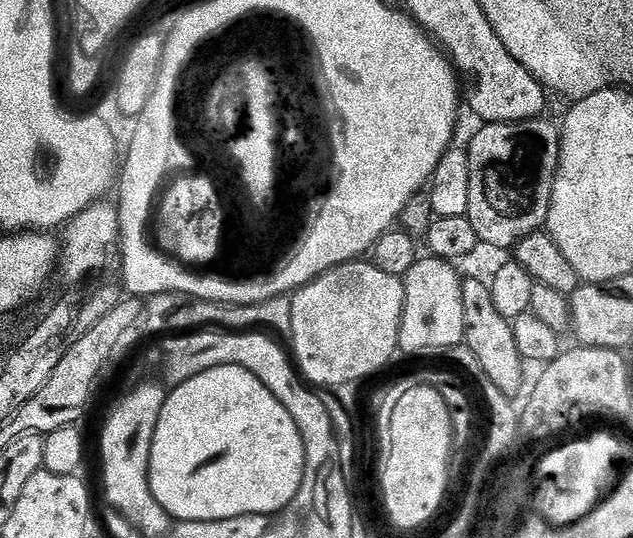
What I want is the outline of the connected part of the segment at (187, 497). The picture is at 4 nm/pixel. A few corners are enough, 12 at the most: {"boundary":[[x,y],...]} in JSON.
{"boundary":[[251,371],[168,394],[154,498],[178,522],[280,514],[305,448]]}

